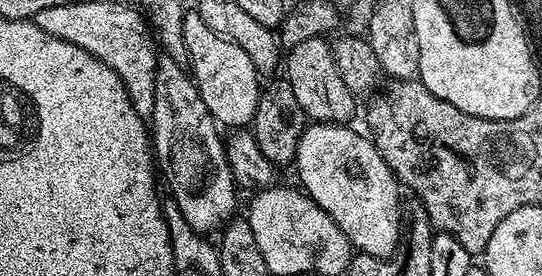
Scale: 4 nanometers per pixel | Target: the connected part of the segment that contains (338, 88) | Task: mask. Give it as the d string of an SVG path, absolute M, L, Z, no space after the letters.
M324 36L306 39L288 50L283 61L283 73L295 93L306 118L313 123L344 125L352 122L353 112L359 105L358 98L347 91L347 83L339 79L332 44Z

